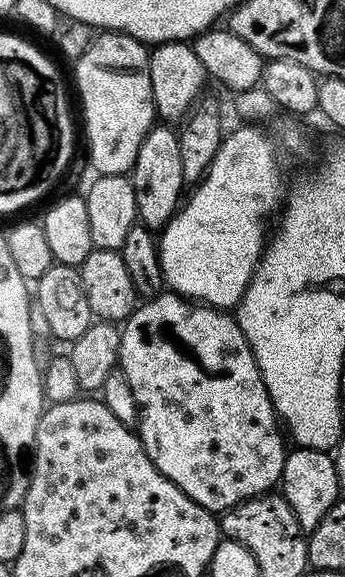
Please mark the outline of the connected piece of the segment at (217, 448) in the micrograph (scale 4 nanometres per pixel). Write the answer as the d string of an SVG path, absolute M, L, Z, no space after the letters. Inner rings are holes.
M171 290L145 299L136 311L123 321L118 367L126 374L126 382L130 382L130 390L134 390L134 402L140 404L139 447L148 455L150 462L154 462L156 469L166 478L170 478L170 482L174 482L174 486L178 486L178 490L182 490L182 494L186 494L186 498L198 502L198 506L202 506L214 514L223 514L244 500L271 493L279 485L286 455L285 433L283 431L280 433L276 429L276 424L278 426L276 407L272 405L270 394L262 382L262 374L259 366L256 365L256 359L251 346L248 345L246 334L240 329L240 323L227 311L186 300Z

